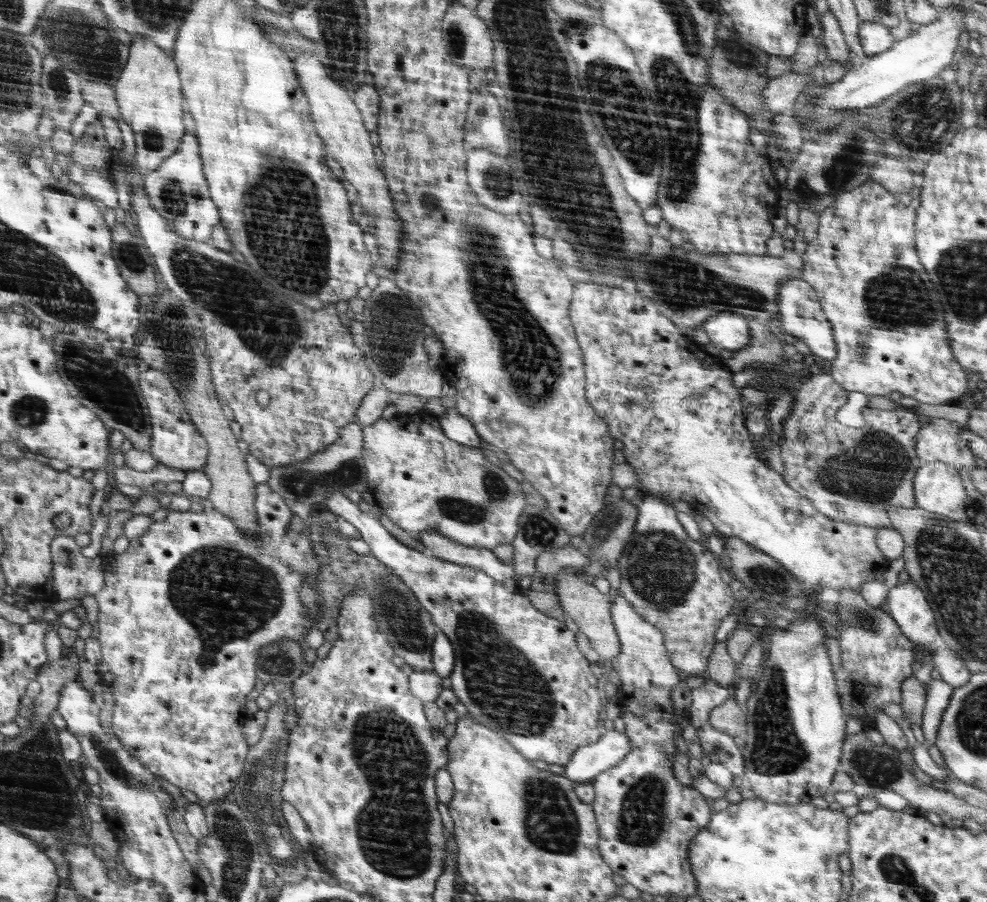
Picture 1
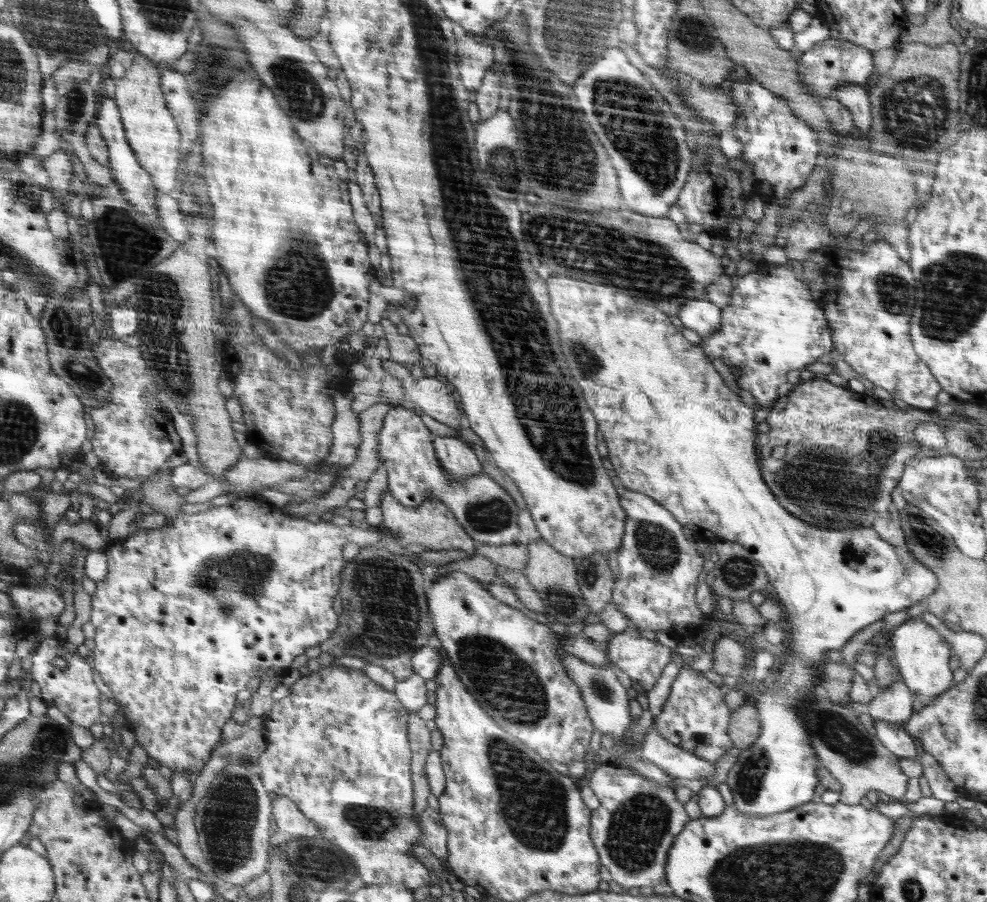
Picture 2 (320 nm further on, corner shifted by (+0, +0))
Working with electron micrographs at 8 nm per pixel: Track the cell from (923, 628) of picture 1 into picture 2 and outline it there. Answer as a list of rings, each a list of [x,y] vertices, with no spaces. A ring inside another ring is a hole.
[[[921,617],[909,619],[890,632],[892,646],[894,647],[894,660],[896,660],[899,674],[904,678],[904,684],[912,694],[914,701],[932,705],[936,697],[948,691],[952,685],[953,671],[950,669],[951,648],[945,638]]]

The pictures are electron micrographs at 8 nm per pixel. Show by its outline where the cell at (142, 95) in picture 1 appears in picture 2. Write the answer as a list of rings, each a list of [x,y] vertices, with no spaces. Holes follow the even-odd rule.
[[[118,47],[114,49],[110,56],[106,69],[106,75],[114,80],[114,100],[116,100],[120,108],[121,119],[124,121],[125,135],[129,139],[129,145],[136,152],[137,160],[141,163],[141,167],[146,172],[149,172],[158,191],[174,195],[178,186],[178,168],[182,155],[181,131],[178,132],[178,128],[176,128],[176,118],[168,112],[169,107],[161,89],[160,67],[149,57],[140,54],[135,49],[124,51]]]

